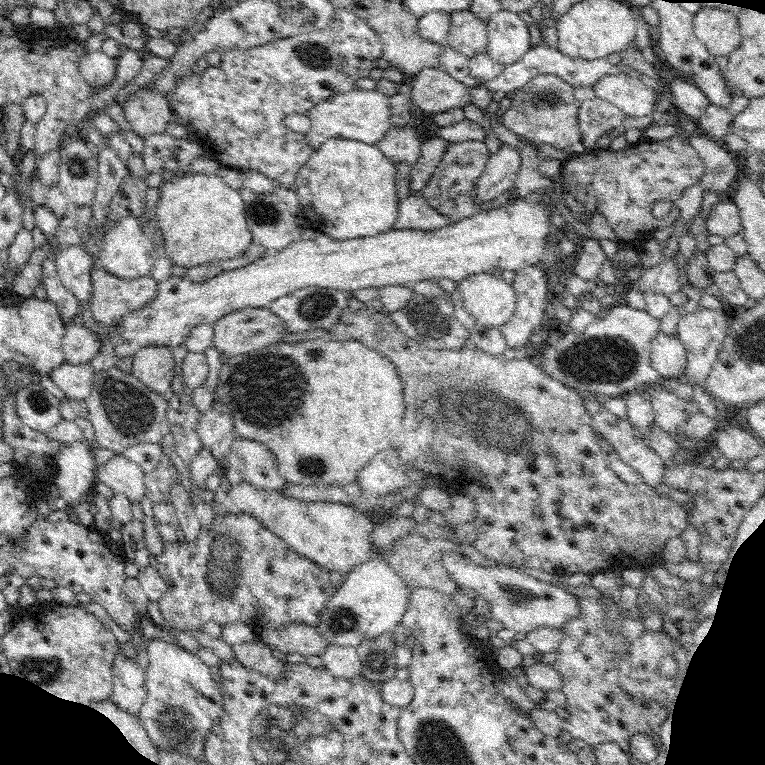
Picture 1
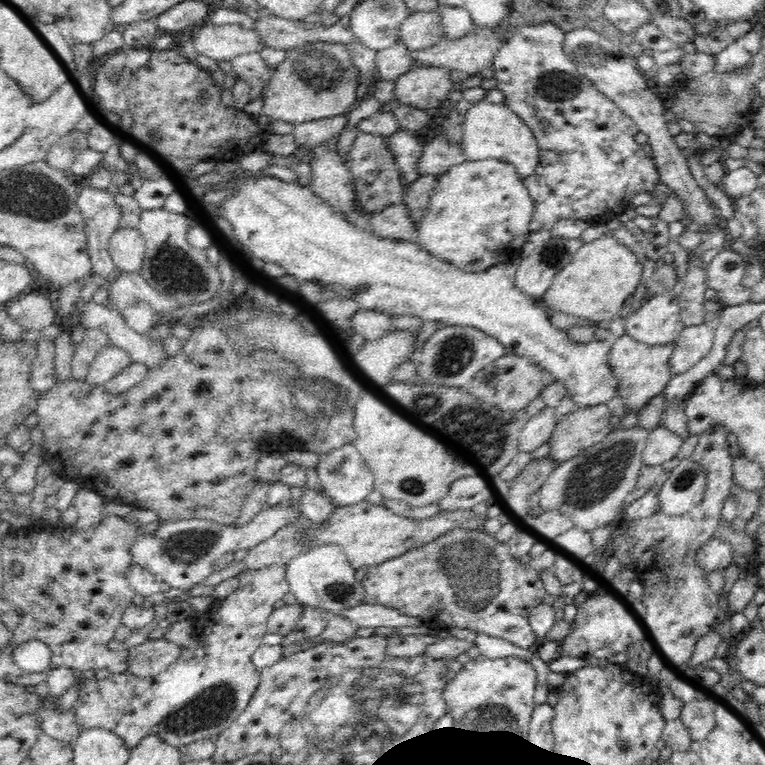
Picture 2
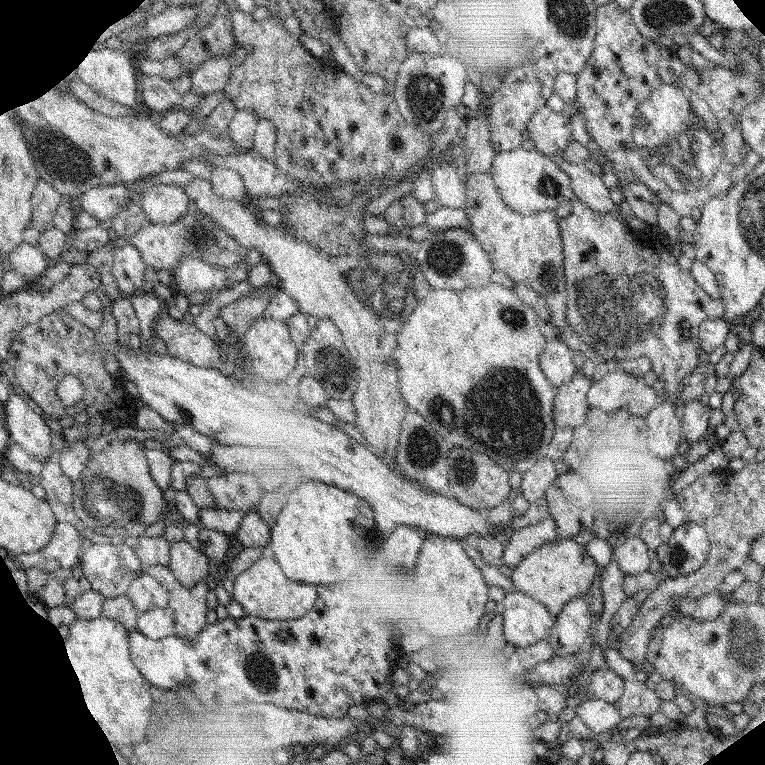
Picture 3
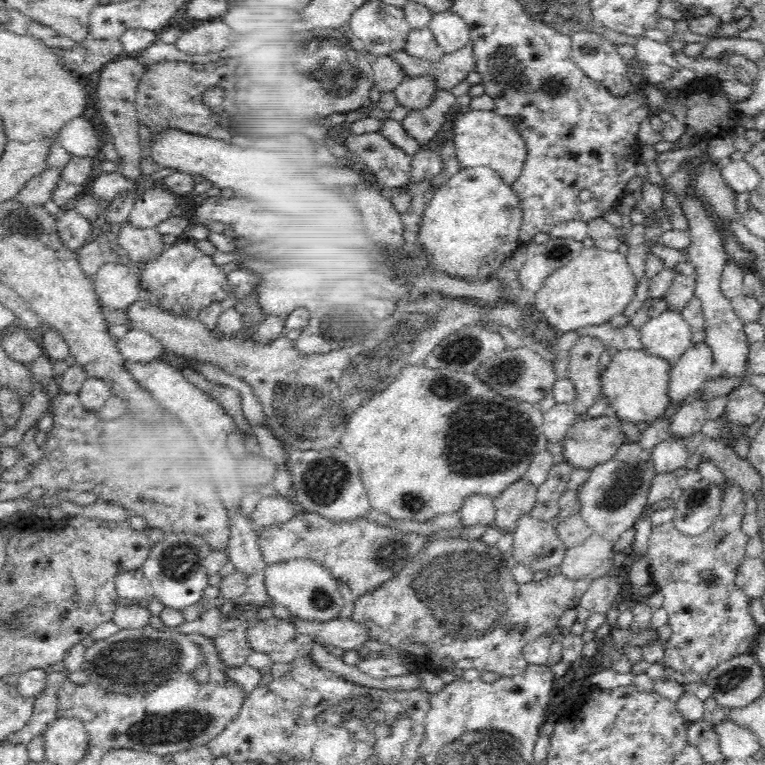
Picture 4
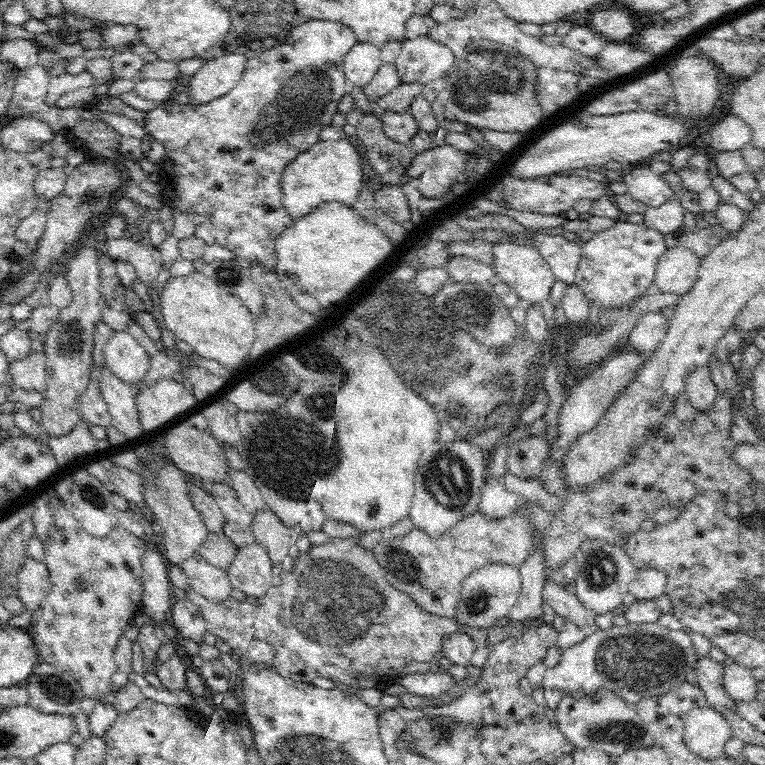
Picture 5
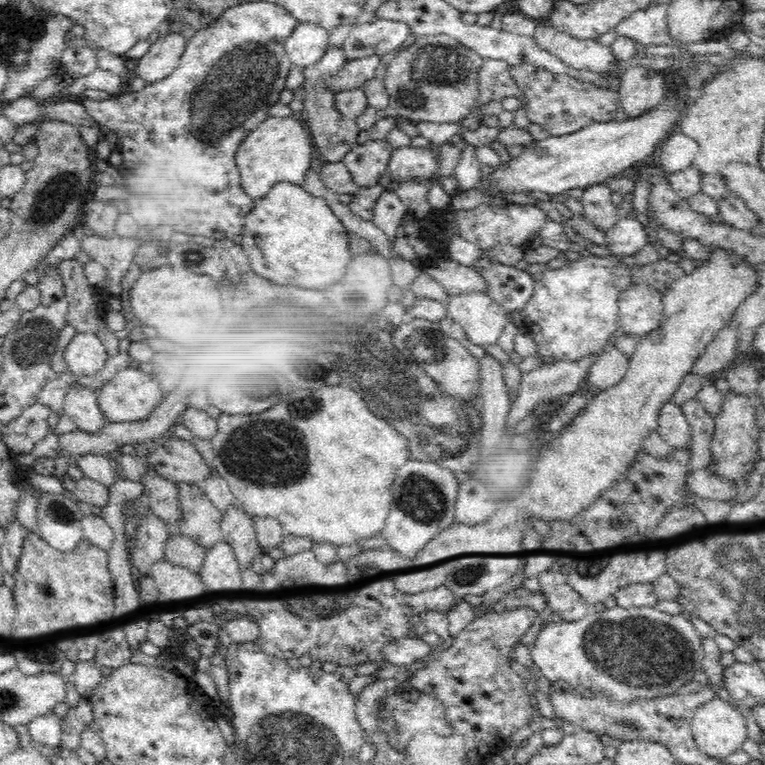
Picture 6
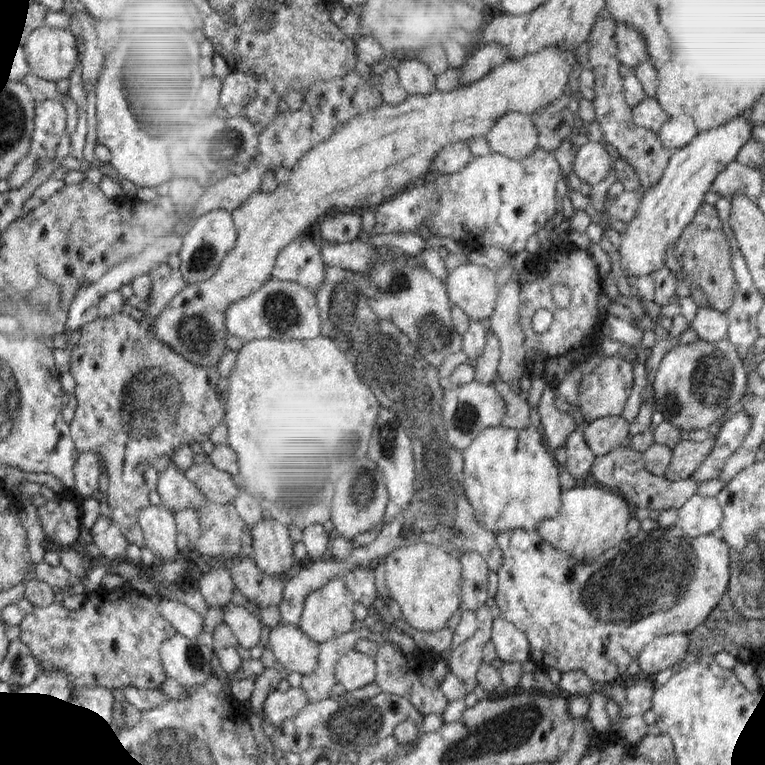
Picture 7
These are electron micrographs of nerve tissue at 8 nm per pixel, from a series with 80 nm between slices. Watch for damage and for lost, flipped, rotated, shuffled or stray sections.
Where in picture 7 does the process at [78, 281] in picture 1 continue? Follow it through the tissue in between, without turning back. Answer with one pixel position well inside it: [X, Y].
[294, 651]

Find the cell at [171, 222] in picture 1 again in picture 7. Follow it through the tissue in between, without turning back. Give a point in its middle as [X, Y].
[425, 578]

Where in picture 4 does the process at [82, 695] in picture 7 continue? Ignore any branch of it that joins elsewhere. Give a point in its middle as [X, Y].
[751, 576]

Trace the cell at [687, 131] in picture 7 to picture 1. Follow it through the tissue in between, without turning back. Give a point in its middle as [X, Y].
[726, 220]

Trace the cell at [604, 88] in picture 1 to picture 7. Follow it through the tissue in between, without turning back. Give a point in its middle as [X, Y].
[754, 239]

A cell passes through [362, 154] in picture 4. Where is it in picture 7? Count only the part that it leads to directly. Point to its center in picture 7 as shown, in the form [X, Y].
[607, 432]

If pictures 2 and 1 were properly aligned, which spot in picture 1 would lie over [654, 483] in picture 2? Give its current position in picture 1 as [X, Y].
[71, 413]

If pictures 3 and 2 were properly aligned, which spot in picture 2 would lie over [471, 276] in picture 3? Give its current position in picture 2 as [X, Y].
[363, 482]

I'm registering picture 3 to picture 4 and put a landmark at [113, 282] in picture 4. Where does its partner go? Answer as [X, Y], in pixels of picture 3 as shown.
[164, 200]

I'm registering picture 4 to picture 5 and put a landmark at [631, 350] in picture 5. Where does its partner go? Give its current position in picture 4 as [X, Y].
[160, 368]

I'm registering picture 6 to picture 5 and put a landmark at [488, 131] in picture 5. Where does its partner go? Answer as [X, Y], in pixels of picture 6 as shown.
[425, 124]

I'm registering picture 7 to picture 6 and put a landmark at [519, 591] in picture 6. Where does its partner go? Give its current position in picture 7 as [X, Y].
[190, 212]

